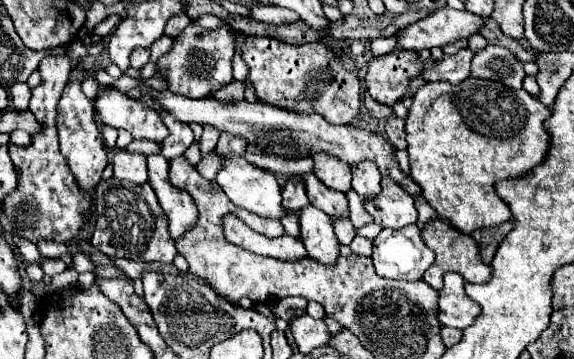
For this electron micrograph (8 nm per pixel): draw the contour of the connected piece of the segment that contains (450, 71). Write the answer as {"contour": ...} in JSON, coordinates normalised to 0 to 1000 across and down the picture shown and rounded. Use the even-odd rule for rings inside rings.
{"contour":[[[801,136],[794,153],[774,153],[767,170],[756,175],[756,187],[742,192],[735,214],[742,226],[780,226],[787,237],[798,237],[812,214],[819,214],[822,159],[826,142],[819,136]]]}

